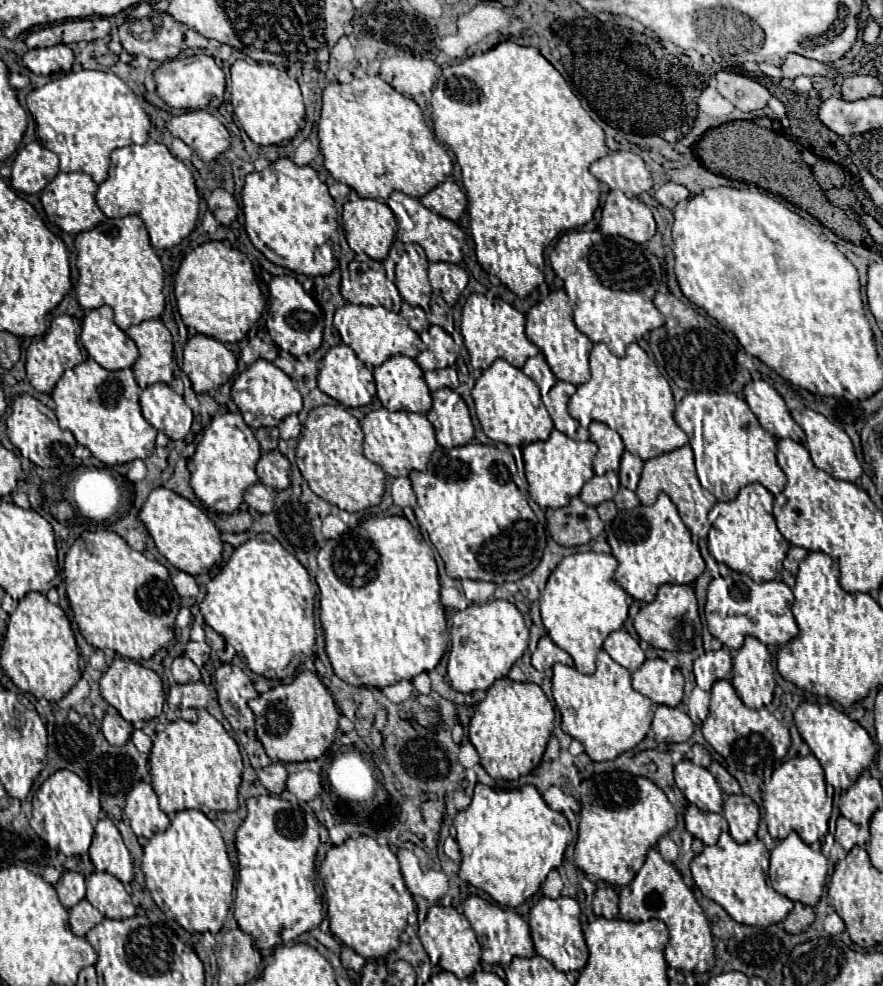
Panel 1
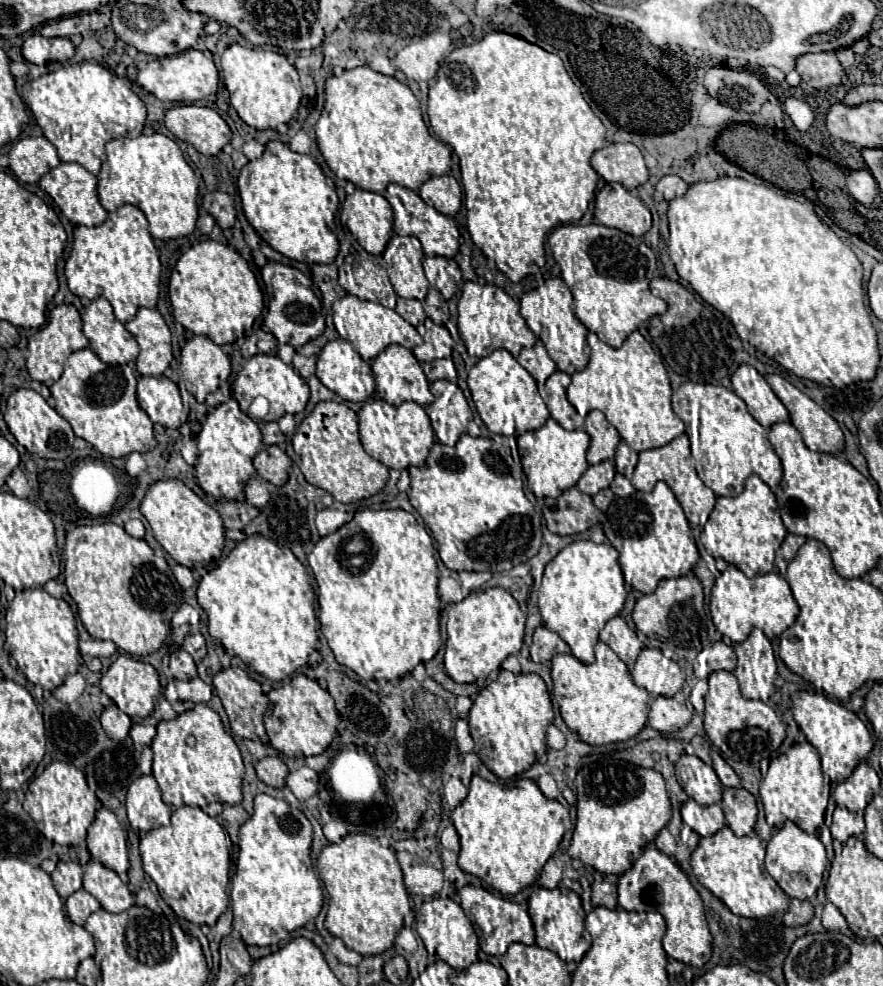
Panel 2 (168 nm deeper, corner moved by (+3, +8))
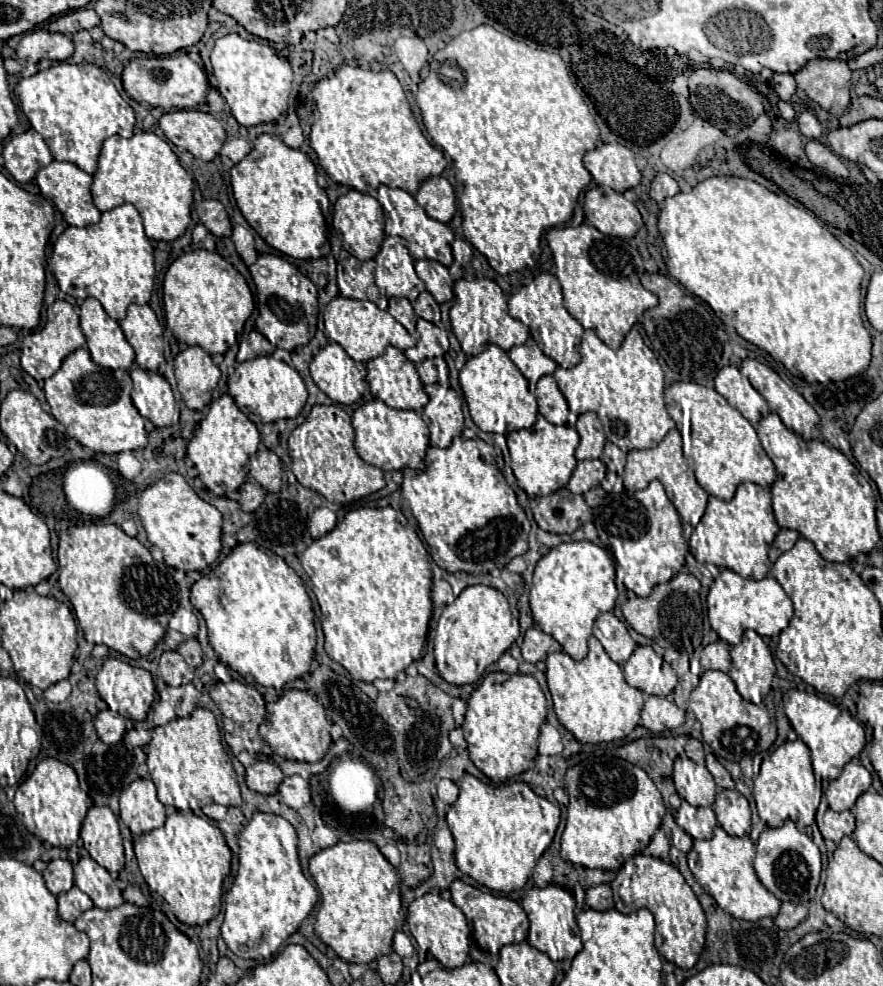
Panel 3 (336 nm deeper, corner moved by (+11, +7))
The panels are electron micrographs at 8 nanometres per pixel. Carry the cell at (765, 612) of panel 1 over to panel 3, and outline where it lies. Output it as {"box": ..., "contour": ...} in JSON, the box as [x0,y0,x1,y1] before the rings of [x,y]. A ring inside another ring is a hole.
{"box":[707,569,793,645],"contour":[[[721,569],[721,575],[715,579],[707,595],[707,615],[713,631],[717,631],[717,635],[729,645],[737,645],[747,629],[757,631],[761,637],[779,635],[793,617],[793,605],[777,579],[743,579],[735,571]]]}

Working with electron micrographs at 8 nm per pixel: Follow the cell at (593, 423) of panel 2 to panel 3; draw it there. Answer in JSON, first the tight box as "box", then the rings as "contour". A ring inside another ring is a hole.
{"box":[575,411,605,459],"contour":[[[593,411],[581,413],[577,421],[577,433],[581,437],[579,447],[575,449],[577,459],[599,459],[605,445],[605,433],[599,417]]]}

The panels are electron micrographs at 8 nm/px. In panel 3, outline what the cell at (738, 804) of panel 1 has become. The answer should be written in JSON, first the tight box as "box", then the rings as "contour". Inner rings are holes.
{"box":[713,789,751,837],"contour":[[[719,789],[713,805],[719,825],[735,837],[745,837],[751,831],[751,809],[749,801],[739,791]]]}

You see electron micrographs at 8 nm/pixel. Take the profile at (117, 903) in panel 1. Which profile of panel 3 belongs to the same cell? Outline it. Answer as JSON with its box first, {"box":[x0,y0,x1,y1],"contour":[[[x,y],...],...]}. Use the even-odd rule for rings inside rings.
{"box":[75,857,123,909],"contour":[[[81,857],[75,869],[75,885],[91,897],[99,909],[113,909],[123,903],[121,889],[113,883],[111,875],[91,857]]]}

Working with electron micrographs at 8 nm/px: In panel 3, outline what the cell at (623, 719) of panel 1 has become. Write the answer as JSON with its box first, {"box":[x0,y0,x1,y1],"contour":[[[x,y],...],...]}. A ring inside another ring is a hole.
{"box":[547,637,647,743],"contour":[[[591,637],[589,639],[589,653],[585,659],[575,661],[571,659],[567,653],[551,653],[547,657],[547,683],[549,683],[549,691],[555,703],[555,713],[559,717],[559,723],[571,731],[575,735],[577,741],[581,743],[601,743],[601,741],[615,741],[615,739],[623,739],[627,737],[637,725],[639,725],[639,713],[645,701],[641,701],[641,697],[647,697],[643,691],[627,685],[627,681],[623,679],[623,671],[621,667],[611,661],[611,657],[605,653],[603,645]]]}

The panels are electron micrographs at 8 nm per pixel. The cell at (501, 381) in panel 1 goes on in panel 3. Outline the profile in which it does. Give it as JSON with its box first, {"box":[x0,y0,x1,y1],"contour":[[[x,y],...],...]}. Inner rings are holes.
{"box":[459,345,537,433],"contour":[[[489,345],[481,355],[469,357],[469,361],[459,371],[459,383],[471,413],[471,419],[481,431],[491,433],[511,433],[517,429],[531,427],[537,419],[537,399],[529,391],[527,379],[509,359],[507,351],[497,345]]]}

